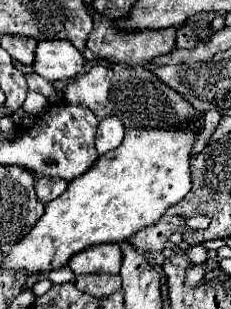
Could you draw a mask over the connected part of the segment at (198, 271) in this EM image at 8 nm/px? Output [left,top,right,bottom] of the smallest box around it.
[186,265,205,287]

